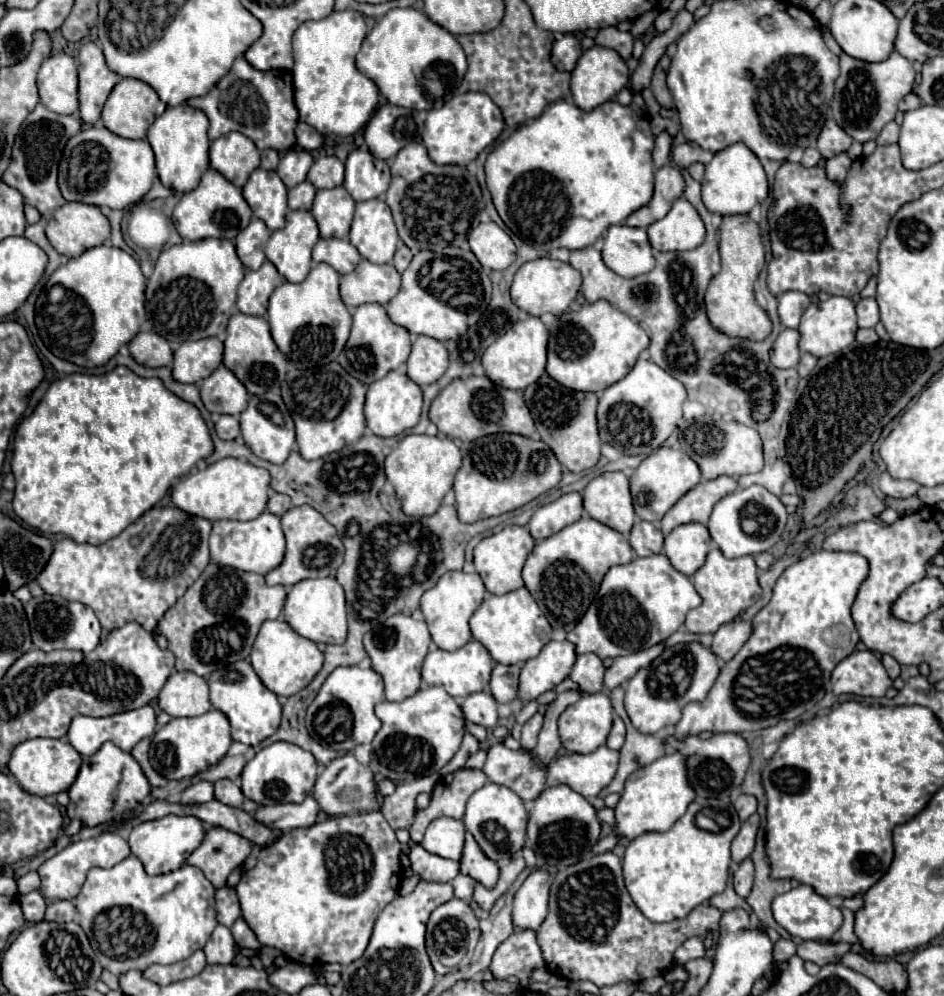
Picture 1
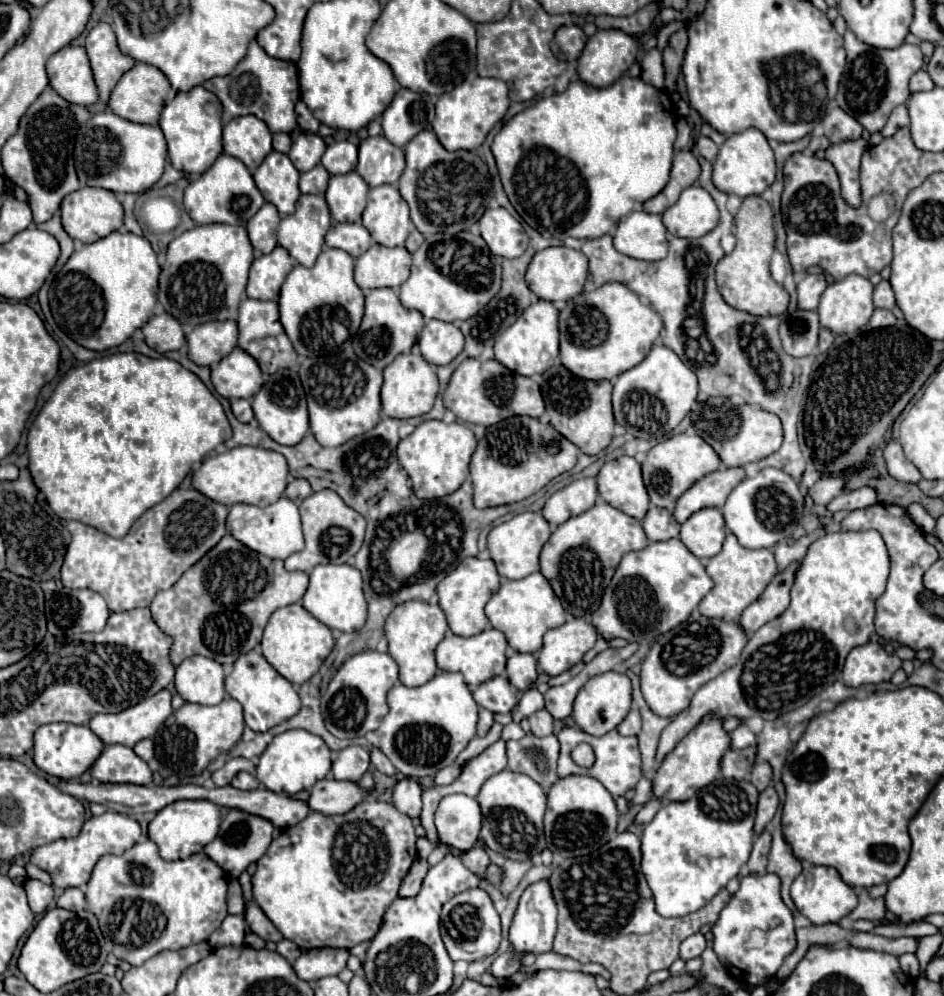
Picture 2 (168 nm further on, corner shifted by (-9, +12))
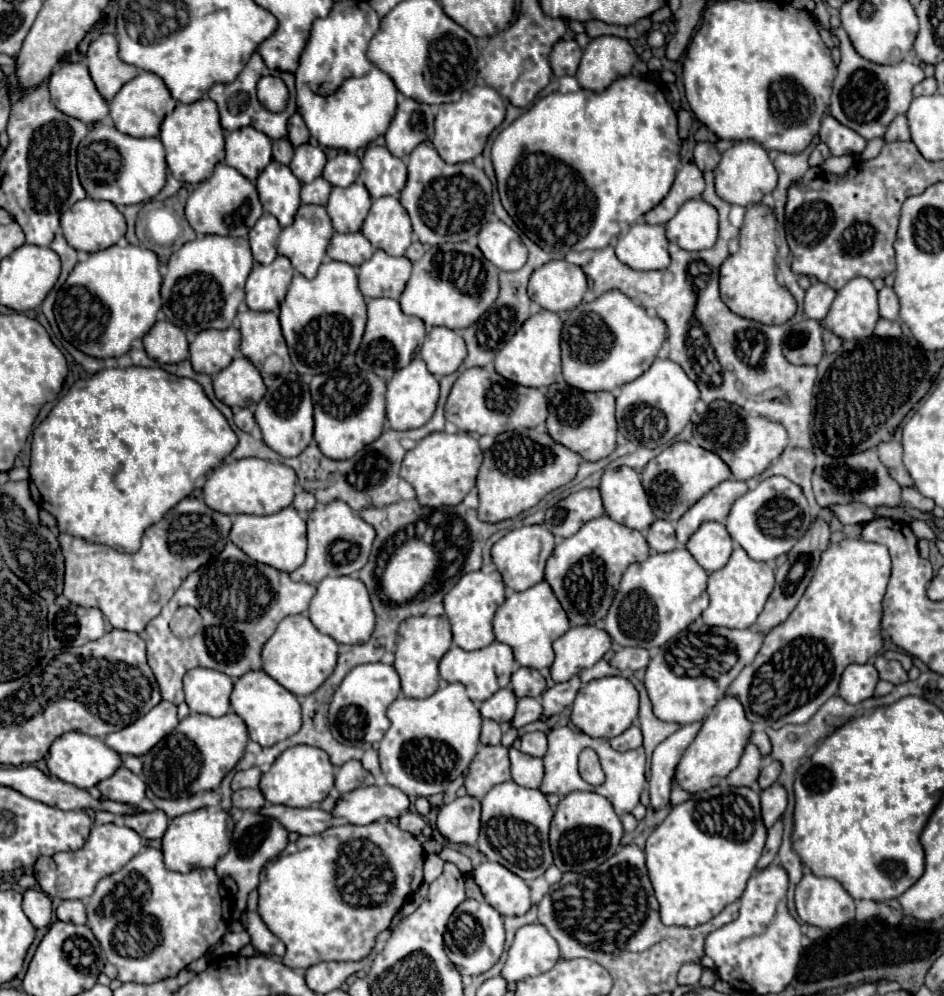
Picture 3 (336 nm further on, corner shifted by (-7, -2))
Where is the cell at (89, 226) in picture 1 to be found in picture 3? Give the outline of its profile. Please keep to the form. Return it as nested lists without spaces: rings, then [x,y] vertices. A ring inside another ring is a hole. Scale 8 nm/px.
[[[84,198],[84,200],[76,202],[72,208],[68,208],[62,214],[60,224],[62,224],[64,238],[68,240],[68,244],[72,248],[88,252],[88,254],[114,246],[126,234],[126,220],[124,220],[124,216],[118,212],[118,208],[112,202],[106,202],[106,200]]]

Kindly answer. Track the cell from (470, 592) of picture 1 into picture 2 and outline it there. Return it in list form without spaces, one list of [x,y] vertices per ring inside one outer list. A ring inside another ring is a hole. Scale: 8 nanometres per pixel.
[[[464,558],[436,588],[440,598],[440,608],[446,614],[448,626],[456,636],[474,636],[480,634],[488,626],[488,618],[484,614],[484,606],[490,596],[498,590],[500,576],[492,560],[478,560],[478,558]]]

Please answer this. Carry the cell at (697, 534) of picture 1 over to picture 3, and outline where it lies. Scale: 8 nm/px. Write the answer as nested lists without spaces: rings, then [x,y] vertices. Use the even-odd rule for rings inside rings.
[[[704,522],[690,536],[686,548],[706,572],[714,572],[724,568],[724,564],[728,562],[732,554],[732,538],[724,524]]]

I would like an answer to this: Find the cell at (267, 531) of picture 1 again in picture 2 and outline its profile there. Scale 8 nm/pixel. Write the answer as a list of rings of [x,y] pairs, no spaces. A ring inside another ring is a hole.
[[[282,496],[278,502],[274,502],[270,506],[264,506],[264,508],[250,506],[250,504],[230,506],[226,528],[246,548],[250,548],[250,550],[254,550],[258,554],[266,554],[268,558],[286,560],[290,554],[302,550],[302,546],[304,546],[298,506],[292,500],[288,500],[286,496]]]

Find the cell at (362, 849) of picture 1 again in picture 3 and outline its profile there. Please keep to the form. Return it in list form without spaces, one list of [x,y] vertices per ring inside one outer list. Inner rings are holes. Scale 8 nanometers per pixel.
[[[378,820],[368,826],[332,826],[316,836],[300,836],[264,866],[258,886],[258,914],[270,932],[286,944],[282,962],[288,968],[306,970],[326,960],[358,962],[372,952],[376,936],[386,930],[396,912],[410,902],[412,894],[422,884],[422,866],[424,848],[420,842],[388,820]]]

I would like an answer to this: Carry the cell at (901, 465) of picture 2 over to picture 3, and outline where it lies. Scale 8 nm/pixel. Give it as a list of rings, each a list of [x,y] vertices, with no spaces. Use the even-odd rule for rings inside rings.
[[[890,440],[890,442],[884,442],[878,446],[878,456],[880,456],[880,462],[888,468],[890,476],[904,488],[904,486],[914,486],[910,474],[906,472],[904,464],[902,464],[902,444],[896,442],[896,440]]]

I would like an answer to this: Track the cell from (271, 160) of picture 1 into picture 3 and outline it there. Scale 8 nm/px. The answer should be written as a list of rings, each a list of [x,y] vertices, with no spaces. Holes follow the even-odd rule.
[[[280,138],[280,140],[274,140],[272,142],[272,154],[274,154],[274,160],[280,162],[280,164],[290,164],[292,160],[292,154],[294,154],[294,146],[290,144],[288,138]]]

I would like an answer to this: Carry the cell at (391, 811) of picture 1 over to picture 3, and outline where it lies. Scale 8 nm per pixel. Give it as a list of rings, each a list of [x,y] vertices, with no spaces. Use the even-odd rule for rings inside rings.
[[[404,812],[402,816],[400,816],[400,828],[402,830],[406,830],[406,832],[410,832],[410,834],[420,834],[422,832],[422,828],[426,826],[426,822],[422,820],[422,816],[420,814],[414,814],[414,812]]]

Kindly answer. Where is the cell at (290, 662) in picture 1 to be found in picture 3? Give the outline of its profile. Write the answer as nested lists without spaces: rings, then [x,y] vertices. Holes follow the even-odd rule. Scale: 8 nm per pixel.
[[[296,614],[284,618],[274,636],[264,644],[262,650],[262,670],[270,674],[278,684],[296,696],[308,696],[320,688],[320,684],[332,674],[338,658],[338,642],[322,634],[306,614]]]

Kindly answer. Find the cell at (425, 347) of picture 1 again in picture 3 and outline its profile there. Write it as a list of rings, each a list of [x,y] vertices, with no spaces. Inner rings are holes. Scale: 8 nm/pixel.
[[[436,326],[426,334],[420,354],[428,370],[436,378],[442,378],[446,374],[456,372],[458,366],[464,362],[466,344],[458,332],[444,326]]]

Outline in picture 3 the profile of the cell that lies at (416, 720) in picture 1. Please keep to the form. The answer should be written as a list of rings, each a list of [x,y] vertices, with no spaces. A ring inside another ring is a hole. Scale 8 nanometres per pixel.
[[[448,684],[424,700],[400,696],[390,704],[388,718],[392,722],[392,726],[380,740],[380,748],[378,748],[382,774],[386,776],[388,784],[400,788],[408,796],[428,798],[428,796],[444,792],[450,782],[454,782],[458,776],[462,776],[462,772],[470,766],[470,762],[476,754],[478,740],[480,740],[480,728],[482,728],[482,716],[478,712],[478,708],[474,706],[474,702],[468,698],[464,684]]]

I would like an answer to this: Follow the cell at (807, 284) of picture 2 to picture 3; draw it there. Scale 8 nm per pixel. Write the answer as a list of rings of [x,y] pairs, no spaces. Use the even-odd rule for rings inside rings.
[[[818,282],[818,284],[812,284],[808,290],[806,290],[806,300],[804,300],[804,314],[812,320],[824,320],[832,302],[836,298],[836,290],[832,290],[828,284],[824,282]]]

